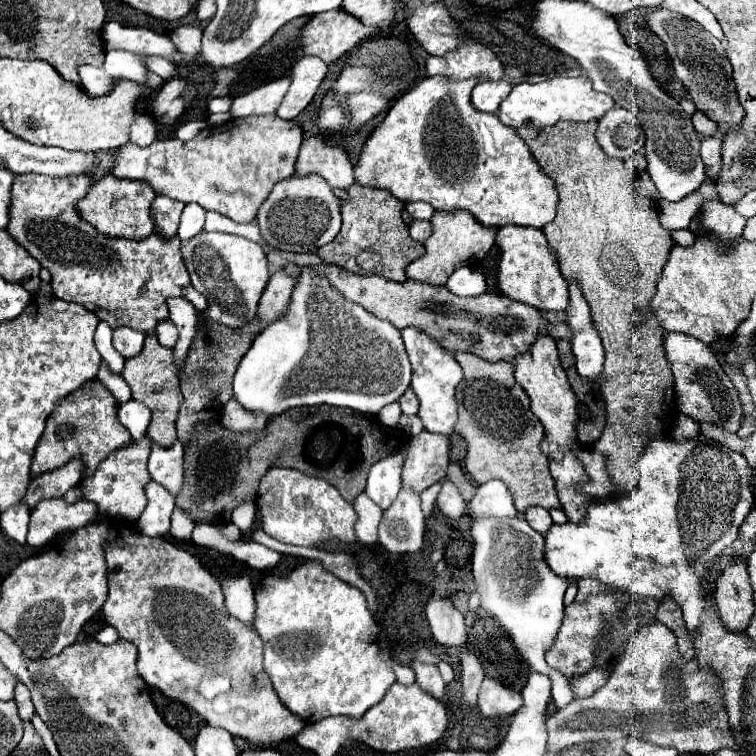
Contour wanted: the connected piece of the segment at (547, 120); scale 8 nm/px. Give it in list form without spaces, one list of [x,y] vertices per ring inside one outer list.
[[[587,76],[579,78],[549,78],[539,84],[517,84],[509,92],[509,96],[499,104],[499,120],[505,126],[517,128],[519,124],[533,124],[535,128],[545,128],[559,120],[573,120],[573,122],[587,122],[599,120],[607,110],[611,110],[615,102],[611,96],[603,92],[595,92],[591,80]]]

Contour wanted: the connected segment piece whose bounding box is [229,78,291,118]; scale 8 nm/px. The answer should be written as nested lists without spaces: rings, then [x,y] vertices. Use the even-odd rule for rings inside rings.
[[[289,78],[283,80],[273,80],[271,84],[263,84],[247,94],[241,94],[233,100],[233,106],[229,110],[229,114],[233,118],[245,118],[245,116],[257,116],[257,114],[275,114],[275,110],[279,108],[285,92],[287,92],[287,84],[291,84]]]

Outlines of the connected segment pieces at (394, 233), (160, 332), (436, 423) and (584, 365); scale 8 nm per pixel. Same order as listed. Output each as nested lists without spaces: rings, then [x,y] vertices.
[[[353,184],[347,188],[347,198],[339,200],[341,204],[341,218],[343,226],[339,236],[323,248],[317,250],[317,256],[327,264],[337,264],[341,268],[347,268],[355,274],[369,274],[367,266],[359,266],[357,258],[361,252],[373,252],[373,274],[379,274],[387,280],[405,280],[405,266],[413,260],[423,256],[423,244],[415,242],[409,232],[407,224],[401,218],[403,202],[397,200],[387,190],[377,188],[365,188],[359,184]]]
[[[165,320],[163,324],[159,324],[159,328],[155,332],[157,332],[157,338],[163,346],[173,346],[177,342],[177,328],[171,320]]]
[[[403,328],[401,330],[405,350],[409,354],[413,366],[413,380],[411,390],[421,402],[419,418],[425,424],[425,430],[439,432],[439,434],[453,434],[453,426],[457,422],[457,402],[455,402],[455,388],[463,378],[463,370],[453,360],[453,354],[447,352],[441,344],[435,344],[431,338],[419,334],[417,328]]]
[[[575,282],[569,284],[569,306],[565,310],[567,326],[573,330],[571,348],[577,360],[577,372],[593,382],[603,382],[603,346],[591,320],[587,300]]]

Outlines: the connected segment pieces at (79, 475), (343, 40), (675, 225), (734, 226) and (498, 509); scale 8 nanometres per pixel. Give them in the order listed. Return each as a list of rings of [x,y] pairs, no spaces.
[[[73,458],[61,468],[35,476],[29,484],[29,490],[23,502],[29,504],[29,508],[35,508],[43,498],[63,496],[67,490],[79,486],[79,482],[83,480],[83,468],[85,468],[83,462],[79,458]]]
[[[343,8],[313,14],[301,28],[301,46],[309,56],[321,58],[325,64],[335,62],[345,52],[369,38],[377,28],[365,26],[359,18]]]
[[[703,184],[699,190],[695,190],[691,196],[683,198],[681,202],[669,202],[663,200],[659,204],[659,222],[669,232],[689,228],[689,222],[695,218],[695,212],[699,212],[699,204],[703,200],[719,200],[713,184]]]
[[[721,201],[704,203],[698,215],[706,234],[713,235],[724,244],[741,236],[745,228],[745,218],[739,216],[732,206]]]
[[[487,482],[477,486],[473,500],[467,504],[471,518],[517,518],[513,494],[505,482]]]

